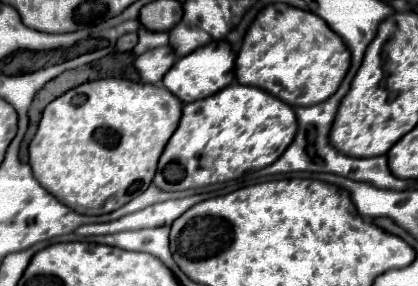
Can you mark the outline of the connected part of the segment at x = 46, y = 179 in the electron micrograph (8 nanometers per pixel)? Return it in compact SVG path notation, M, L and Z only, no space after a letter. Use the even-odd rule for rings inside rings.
M104 78L80 84L44 108L38 132L30 142L32 172L48 192L52 192L72 210L82 214L108 214L140 196L152 184L160 152L164 152L172 132L176 132L180 118L182 102L164 86L128 82L120 78ZM76 94L84 94L88 100L82 106L76 106L72 104Z

